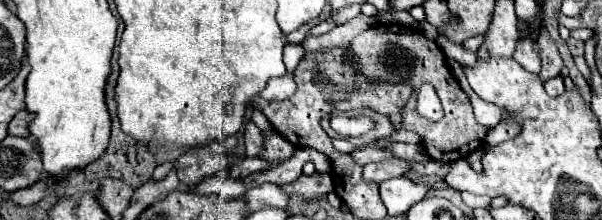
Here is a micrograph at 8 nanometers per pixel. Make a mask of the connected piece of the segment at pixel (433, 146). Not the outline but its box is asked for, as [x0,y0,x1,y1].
[351,23,487,163]

